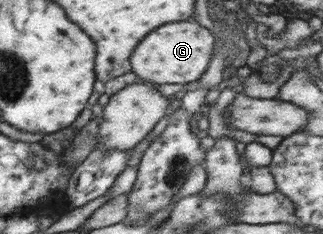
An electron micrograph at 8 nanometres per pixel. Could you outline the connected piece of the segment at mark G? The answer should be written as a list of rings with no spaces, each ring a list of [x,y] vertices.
[[[184,21],[182,23],[170,23],[166,27],[160,27],[158,31],[152,31],[142,39],[142,47],[134,51],[134,75],[144,82],[164,85],[164,83],[190,83],[201,77],[206,71],[213,57],[212,35],[208,29],[194,23]]]

